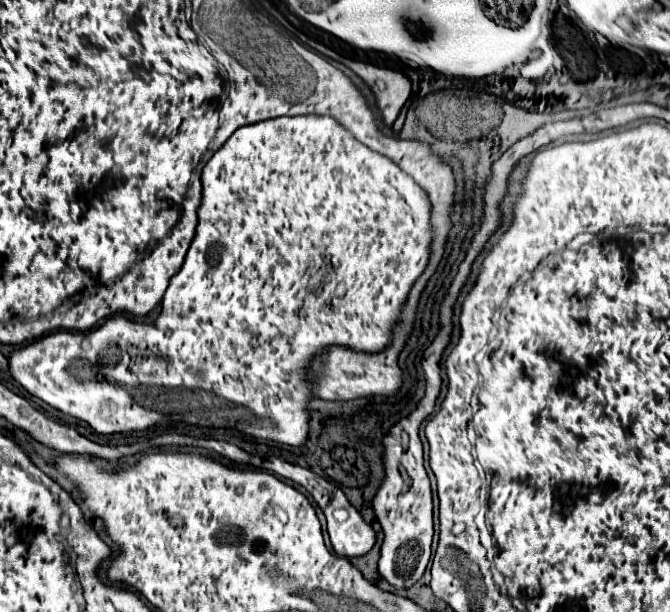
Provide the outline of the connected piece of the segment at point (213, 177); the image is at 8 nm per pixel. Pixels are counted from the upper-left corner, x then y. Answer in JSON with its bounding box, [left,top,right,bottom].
[9,116,433,446]

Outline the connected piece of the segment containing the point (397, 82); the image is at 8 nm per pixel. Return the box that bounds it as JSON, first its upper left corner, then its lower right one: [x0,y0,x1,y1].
[349,58,411,124]

